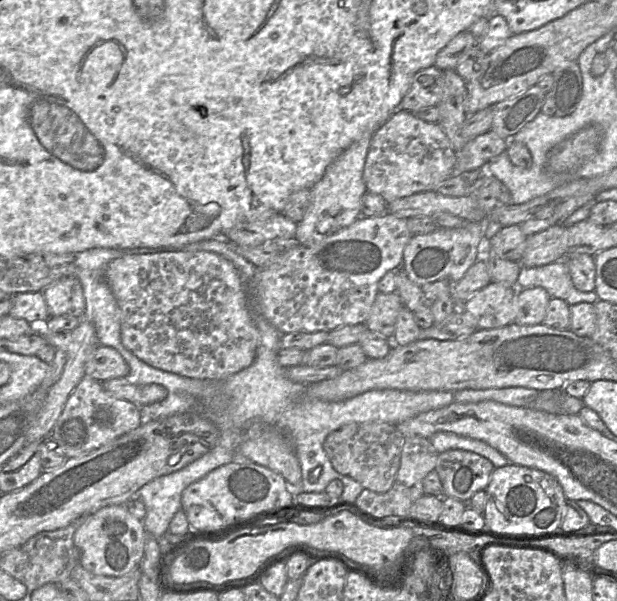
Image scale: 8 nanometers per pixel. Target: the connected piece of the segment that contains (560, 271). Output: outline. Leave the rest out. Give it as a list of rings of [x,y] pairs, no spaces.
[[[567,259],[539,267],[523,266],[517,281],[518,289],[544,288],[551,298],[564,300],[570,306],[578,303],[595,304],[599,299],[595,291],[582,292],[574,286]]]

